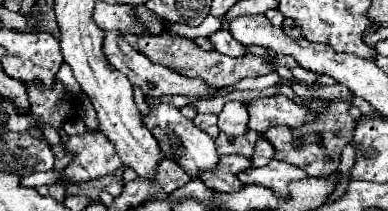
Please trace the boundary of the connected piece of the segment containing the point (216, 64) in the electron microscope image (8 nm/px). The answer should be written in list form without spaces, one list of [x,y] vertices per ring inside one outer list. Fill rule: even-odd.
[[[166,32],[156,34],[156,36],[142,36],[138,40],[138,50],[156,64],[178,70],[180,74],[190,76],[190,78],[200,76],[204,82],[208,82],[208,86],[216,86],[216,88],[232,86],[232,84],[236,84],[238,80],[242,80],[246,76],[256,78],[256,76],[276,72],[278,66],[286,66],[288,70],[298,66],[298,62],[292,56],[284,56],[284,54],[274,56],[270,60],[254,56],[254,54],[244,54],[244,56],[238,56],[238,58],[230,58],[230,56],[224,56],[224,54],[214,52],[214,50],[202,50],[194,40],[188,40],[188,38],[182,38],[182,36],[172,36],[172,34],[166,34]]]

